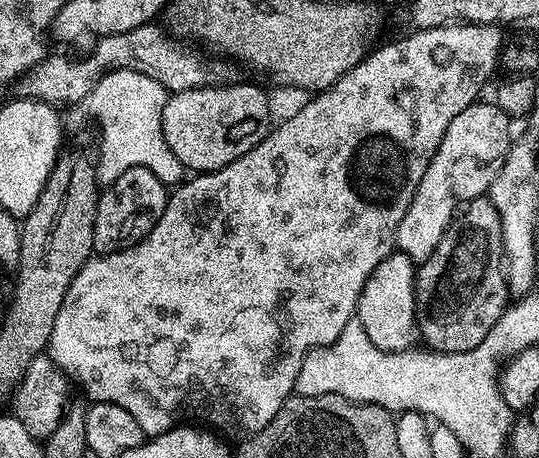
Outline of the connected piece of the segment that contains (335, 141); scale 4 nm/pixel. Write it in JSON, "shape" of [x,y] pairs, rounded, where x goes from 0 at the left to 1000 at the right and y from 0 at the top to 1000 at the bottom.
{"shape":[[[846,48],[820,52],[809,61],[779,61],[764,68],[764,79],[748,79],[742,87],[729,90],[727,96],[705,94],[701,103],[675,122],[673,133],[660,148],[647,153],[625,181],[610,192],[601,192],[590,205],[579,207],[575,212],[577,221],[564,236],[551,238],[527,271],[512,269],[490,306],[477,319],[469,319],[469,328],[462,328],[462,336],[447,336],[447,345],[425,354],[425,362],[410,362],[393,376],[371,376],[356,382],[353,386],[356,393],[353,389],[341,391],[312,426],[310,448],[299,467],[299,476],[288,487],[284,502],[276,502],[276,511],[269,520],[262,520],[252,533],[212,550],[171,557],[169,566],[158,572],[158,581],[150,581],[150,590],[143,590],[143,598],[121,642],[121,659],[113,659],[113,677],[106,681],[106,703],[98,703],[98,729],[91,753],[95,786],[124,819],[126,832],[139,836],[141,830],[154,845],[163,865],[163,869],[160,867],[163,876],[180,882],[202,878],[239,895],[239,904],[247,904],[247,913],[254,913],[254,930],[262,930],[267,954],[273,956],[306,948],[315,934],[334,932],[341,921],[367,921],[371,928],[390,930],[393,937],[408,934],[408,939],[399,939],[412,945],[416,954],[443,952],[442,956],[456,956],[469,950],[477,939],[499,930],[499,921],[506,921],[506,913],[521,895],[527,878],[547,856],[547,836],[551,834],[551,817],[558,808],[558,790],[581,762],[599,760],[605,751],[616,751],[627,738],[646,701],[660,688],[666,670],[666,644],[673,640],[673,627],[685,607],[685,598],[692,598],[692,590],[699,590],[699,581],[724,550],[735,548],[733,513],[737,511],[737,493],[744,493],[744,476],[751,476],[751,459],[759,459],[759,441],[766,441],[766,424],[774,424],[774,406],[781,406],[781,389],[788,389],[788,371],[796,371],[796,354],[803,345],[803,336],[811,336],[811,328],[818,319],[818,301],[826,301],[826,284],[833,284],[833,266],[840,266],[840,258],[848,258],[848,249],[855,249],[855,240],[863,240],[863,231],[879,227],[891,216],[889,199],[902,188],[904,172],[917,157],[922,157],[926,122],[937,103],[933,70],[935,63],[924,52],[861,52]]]}

